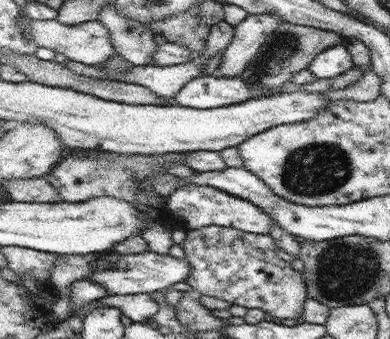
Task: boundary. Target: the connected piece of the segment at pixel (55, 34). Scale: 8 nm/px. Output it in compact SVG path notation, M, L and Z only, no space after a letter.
M21 16L17 20L17 26L23 30L25 36L31 36L31 40L37 42L37 48L39 46L49 48L53 52L63 54L69 62L79 62L83 66L101 68L101 64L105 64L115 54L115 48L109 38L109 30L105 28L105 24L101 20L91 20L91 22L67 26L57 20L29 20L29 18Z

